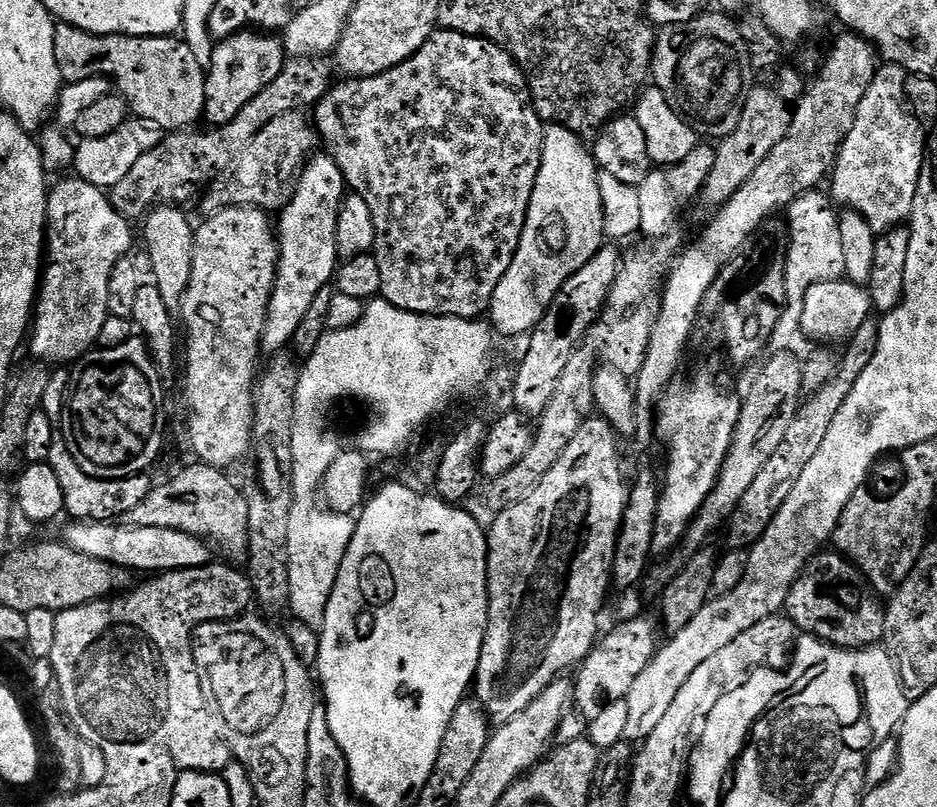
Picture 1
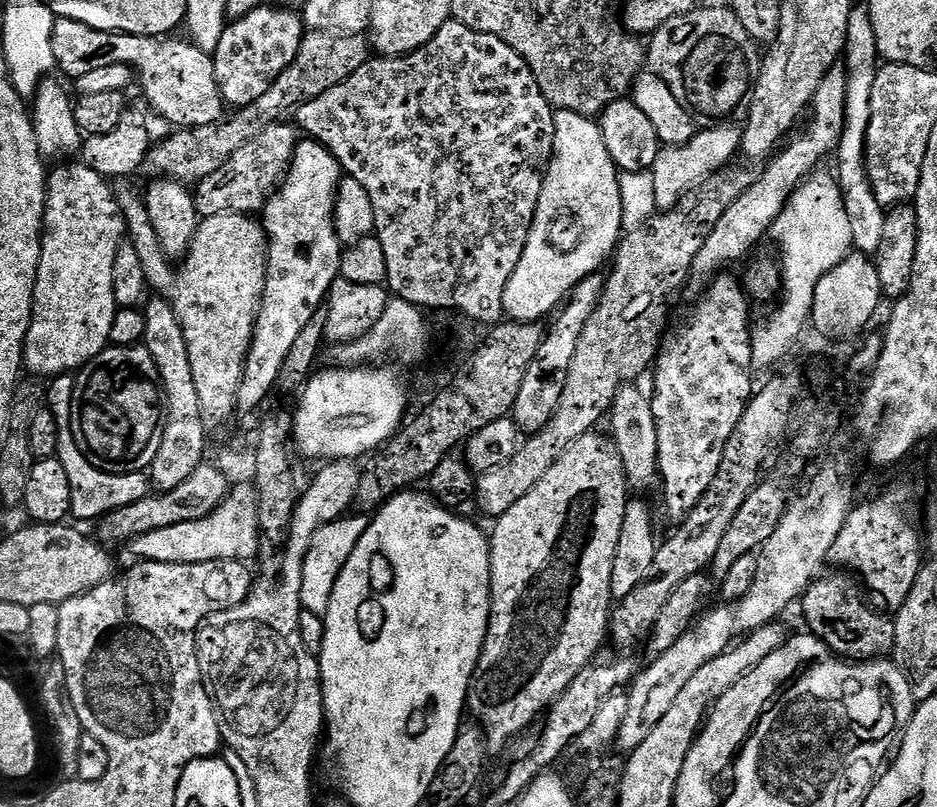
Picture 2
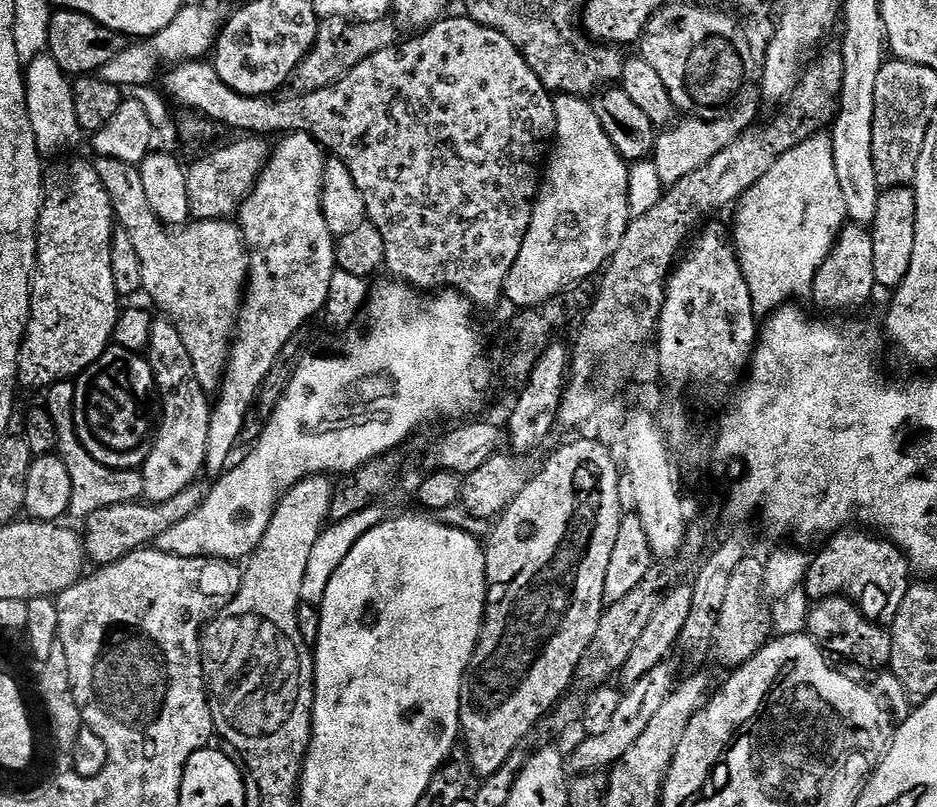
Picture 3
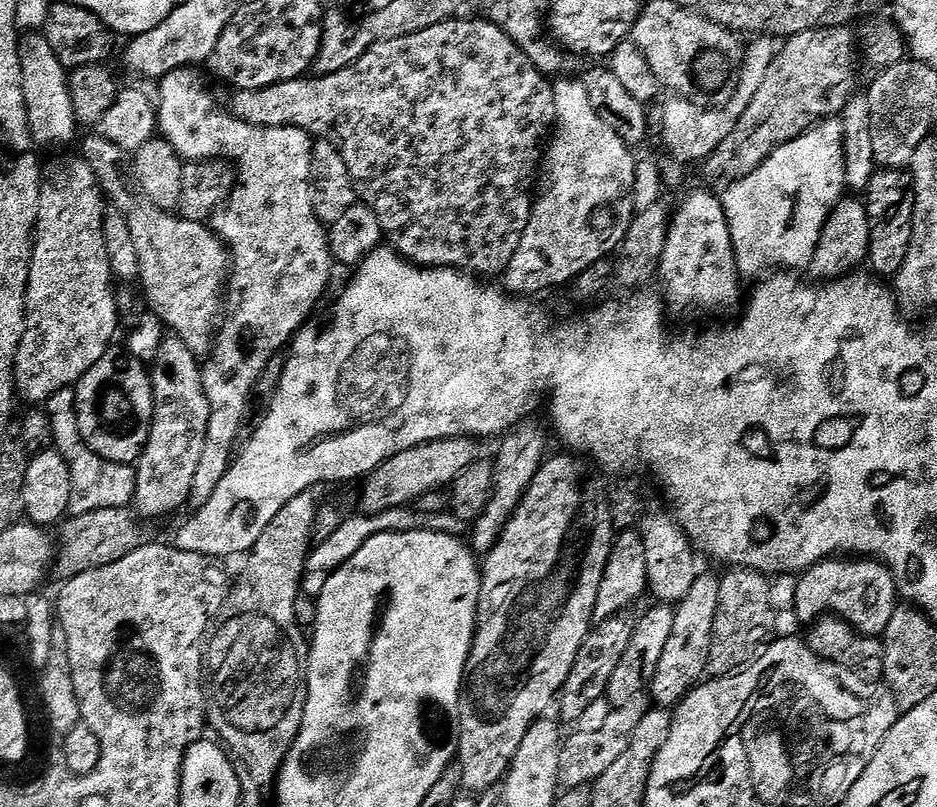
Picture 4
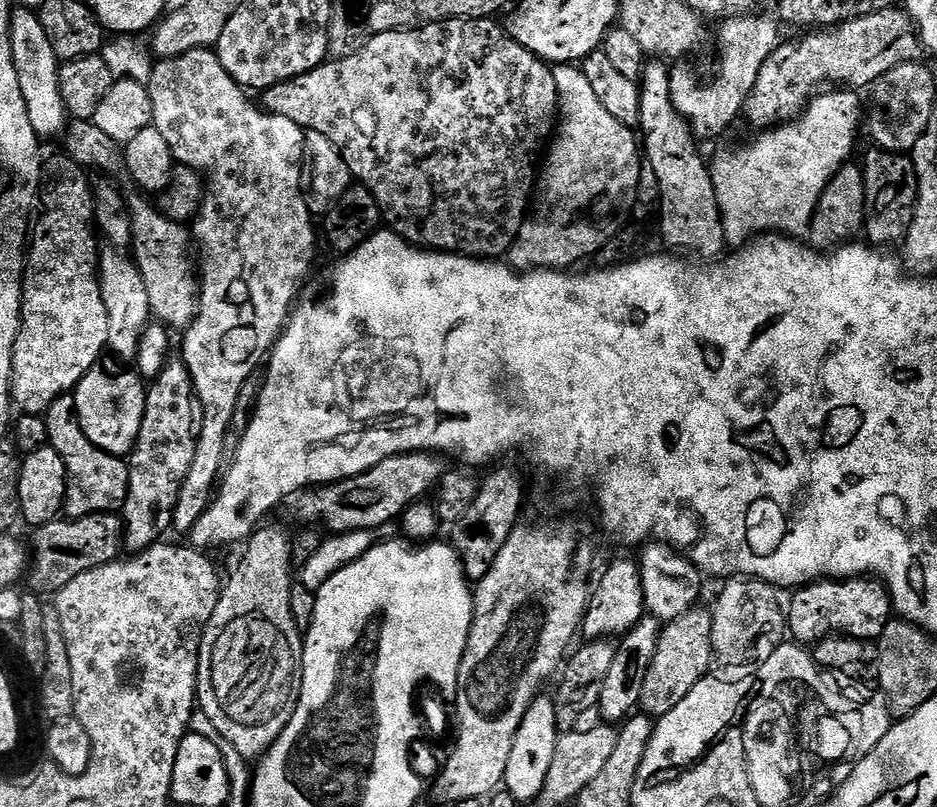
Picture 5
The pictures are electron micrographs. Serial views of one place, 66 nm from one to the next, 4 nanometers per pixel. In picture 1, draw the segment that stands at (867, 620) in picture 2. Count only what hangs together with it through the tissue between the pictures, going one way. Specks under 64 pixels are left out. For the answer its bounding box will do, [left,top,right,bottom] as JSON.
[786,550,886,648]

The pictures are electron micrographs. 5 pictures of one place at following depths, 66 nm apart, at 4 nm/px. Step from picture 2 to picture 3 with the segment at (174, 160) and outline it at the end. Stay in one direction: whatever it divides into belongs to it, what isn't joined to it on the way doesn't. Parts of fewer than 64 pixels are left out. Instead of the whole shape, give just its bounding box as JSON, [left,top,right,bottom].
[291,18,398,94]

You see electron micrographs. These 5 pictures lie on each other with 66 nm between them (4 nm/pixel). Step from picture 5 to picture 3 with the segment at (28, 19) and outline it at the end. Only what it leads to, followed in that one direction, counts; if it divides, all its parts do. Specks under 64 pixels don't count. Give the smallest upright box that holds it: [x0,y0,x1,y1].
[24,54,82,158]

